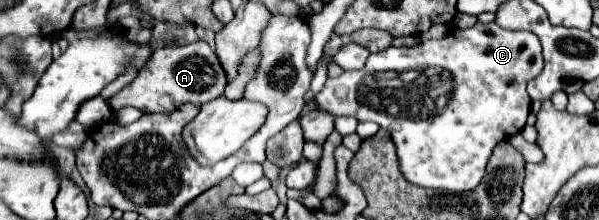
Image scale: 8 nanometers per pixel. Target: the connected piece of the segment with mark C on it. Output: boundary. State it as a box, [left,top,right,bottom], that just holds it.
[316,22,542,192]

